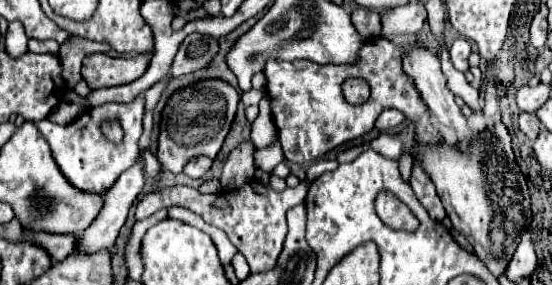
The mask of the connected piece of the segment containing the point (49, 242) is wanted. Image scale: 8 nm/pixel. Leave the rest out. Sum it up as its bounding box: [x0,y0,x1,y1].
[28,233,76,261]

